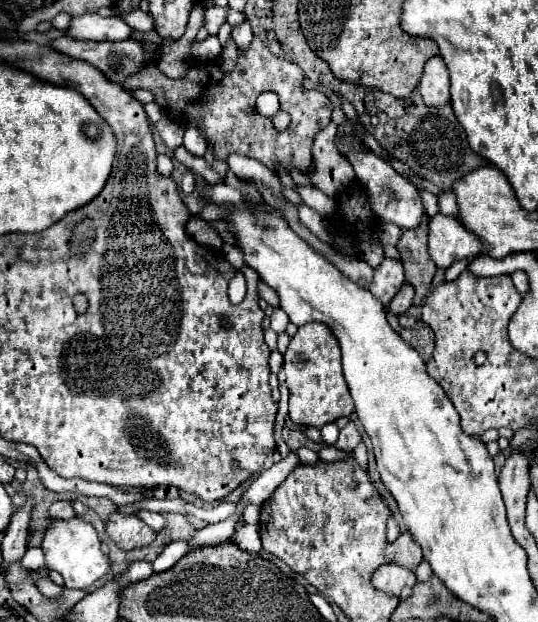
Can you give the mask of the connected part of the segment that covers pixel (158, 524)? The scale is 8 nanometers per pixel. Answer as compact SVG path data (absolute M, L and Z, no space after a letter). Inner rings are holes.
M148 510L137 511L137 517L150 526L156 532L161 531L165 527L165 521L161 517L161 513L152 512Z

